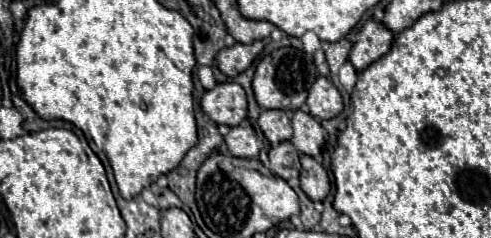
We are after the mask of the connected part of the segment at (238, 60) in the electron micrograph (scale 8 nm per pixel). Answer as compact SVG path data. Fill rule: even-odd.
M255 41L255 43L249 43L249 45L235 43L233 47L225 47L225 49L219 51L217 67L225 75L235 77L241 71L245 71L261 51L263 51L263 41Z

